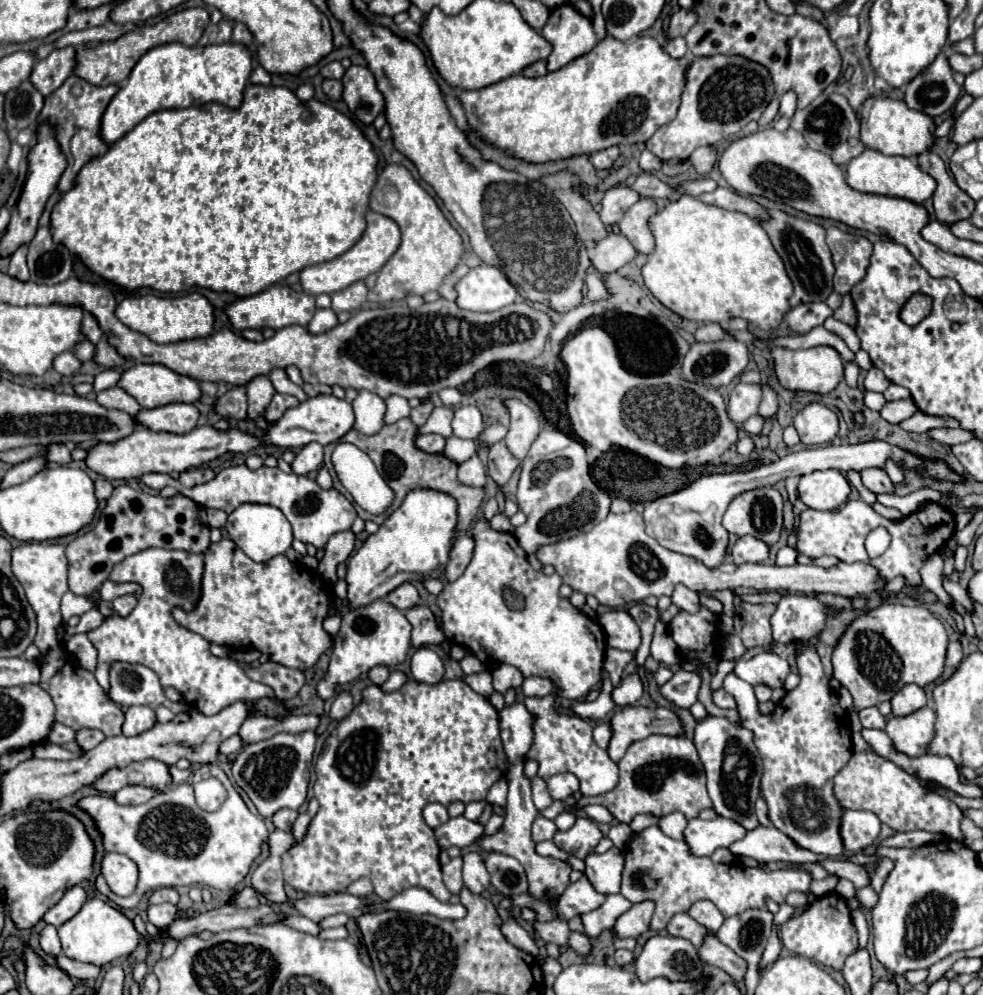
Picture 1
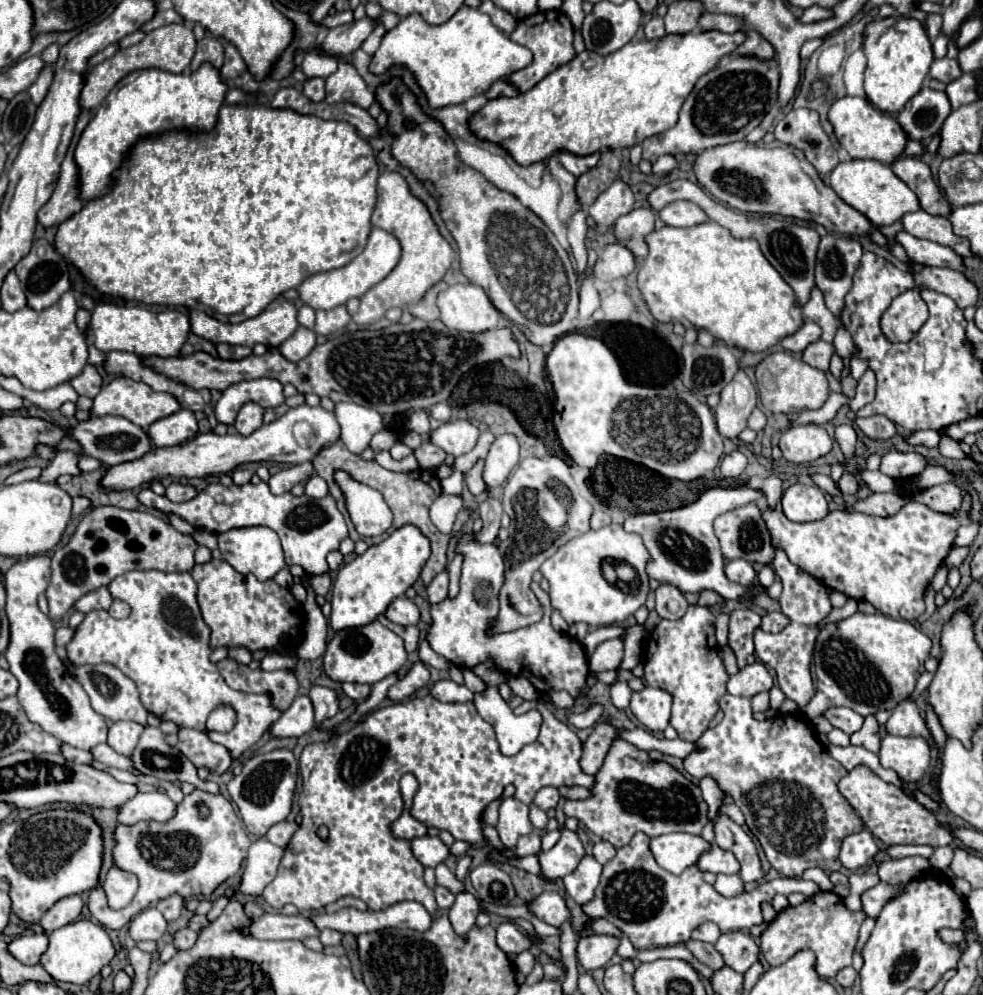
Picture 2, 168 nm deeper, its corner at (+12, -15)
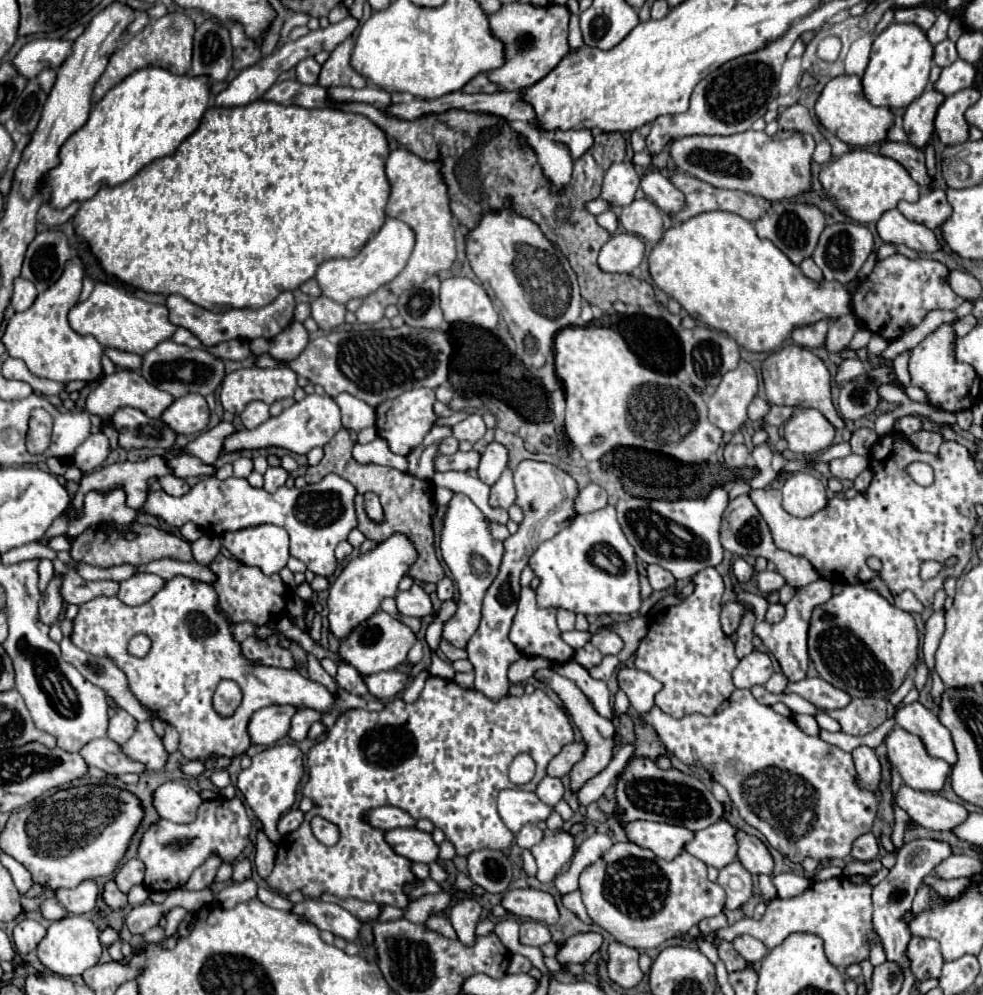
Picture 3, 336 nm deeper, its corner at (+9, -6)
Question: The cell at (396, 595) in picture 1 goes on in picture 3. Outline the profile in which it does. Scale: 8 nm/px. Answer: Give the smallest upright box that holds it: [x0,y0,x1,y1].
[395,585,433,619]

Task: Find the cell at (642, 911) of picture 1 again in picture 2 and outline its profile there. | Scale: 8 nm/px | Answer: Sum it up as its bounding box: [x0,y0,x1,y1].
[578,936,618,970]

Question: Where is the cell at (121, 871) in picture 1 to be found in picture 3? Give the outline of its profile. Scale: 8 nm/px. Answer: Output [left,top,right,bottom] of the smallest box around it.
[115,859,145,893]

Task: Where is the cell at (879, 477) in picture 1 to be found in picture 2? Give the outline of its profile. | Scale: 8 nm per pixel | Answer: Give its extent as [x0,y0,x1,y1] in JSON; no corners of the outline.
[838,472,858,494]

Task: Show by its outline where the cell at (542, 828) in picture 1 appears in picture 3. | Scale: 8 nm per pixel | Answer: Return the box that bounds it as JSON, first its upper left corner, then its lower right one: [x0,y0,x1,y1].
[515,825,543,849]

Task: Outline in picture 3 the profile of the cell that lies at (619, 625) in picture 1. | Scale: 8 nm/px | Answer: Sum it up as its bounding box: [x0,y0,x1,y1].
[591,629,623,655]

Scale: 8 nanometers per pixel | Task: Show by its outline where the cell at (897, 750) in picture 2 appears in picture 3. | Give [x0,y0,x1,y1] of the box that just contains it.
[885,727,951,791]

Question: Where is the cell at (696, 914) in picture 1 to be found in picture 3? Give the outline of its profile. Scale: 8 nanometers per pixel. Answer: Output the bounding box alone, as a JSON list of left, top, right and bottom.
[699,913,727,933]

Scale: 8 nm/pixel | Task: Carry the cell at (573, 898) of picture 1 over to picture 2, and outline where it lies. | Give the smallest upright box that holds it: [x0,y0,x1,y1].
[526,892,570,928]

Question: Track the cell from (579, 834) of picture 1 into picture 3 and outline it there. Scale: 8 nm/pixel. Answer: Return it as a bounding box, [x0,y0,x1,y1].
[531,831,575,883]

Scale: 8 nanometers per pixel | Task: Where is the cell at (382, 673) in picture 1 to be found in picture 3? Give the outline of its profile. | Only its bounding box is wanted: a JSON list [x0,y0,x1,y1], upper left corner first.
[337,665,367,695]

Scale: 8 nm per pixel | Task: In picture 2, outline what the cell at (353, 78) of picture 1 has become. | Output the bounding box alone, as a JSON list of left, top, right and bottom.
[326,58,374,108]

